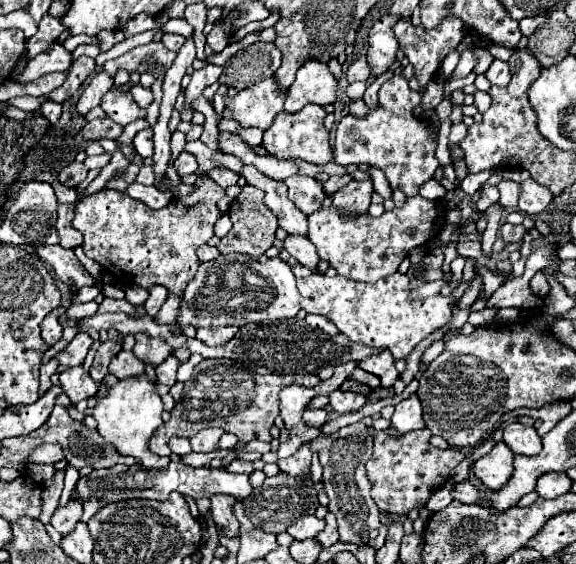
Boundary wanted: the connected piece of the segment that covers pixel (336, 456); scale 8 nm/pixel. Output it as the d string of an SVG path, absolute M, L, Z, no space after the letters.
M363 422L345 426L335 434L319 434L315 440L307 442L313 452L319 454L323 464L323 480L329 482L329 510L339 522L339 542L367 546L369 532L381 526L379 508L369 496L371 484L365 474L365 462L373 454L373 436L365 430Z

